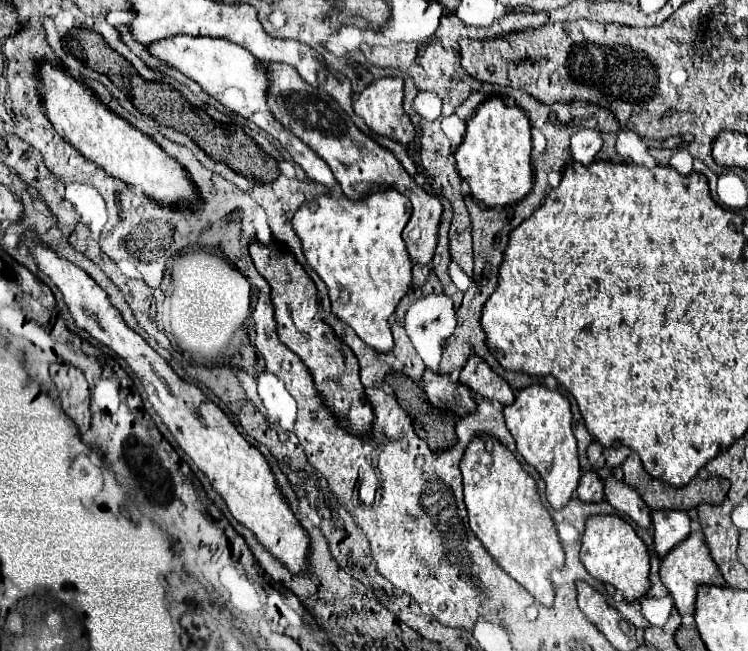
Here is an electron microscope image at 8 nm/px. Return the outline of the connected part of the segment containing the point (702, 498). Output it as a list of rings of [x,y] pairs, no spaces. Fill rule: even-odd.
[[[631,452],[629,458],[623,462],[623,480],[627,482],[627,486],[633,486],[643,502],[651,508],[651,510],[689,510],[689,508],[697,508],[699,504],[721,504],[727,496],[727,490],[729,490],[729,480],[727,478],[719,478],[719,476],[709,476],[709,478],[699,478],[695,476],[687,486],[683,488],[675,488],[671,484],[665,484],[665,482],[659,482],[655,478],[651,478],[651,474],[647,474],[647,470],[643,468],[641,464],[641,458]]]

